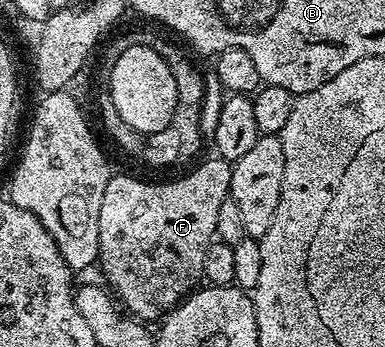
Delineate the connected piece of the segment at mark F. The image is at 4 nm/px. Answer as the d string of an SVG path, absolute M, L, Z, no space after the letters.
M211 156L211 161L206 161L203 165L195 164L187 177L182 177L179 181L166 181L163 185L149 185L146 181L141 181L138 177L118 177L111 176L107 189L104 190L104 199L100 203L100 235L98 236L98 259L97 264L102 265L102 273L106 276L105 284L116 294L117 300L123 301L127 314L133 315L143 323L157 322L166 316L183 297L187 296L191 291L199 288L200 282L203 280L202 272L204 271L204 251L208 251L210 242L216 237L216 218L220 211L220 203L224 203L224 199L230 195L230 171L231 162L223 161L221 157Z

